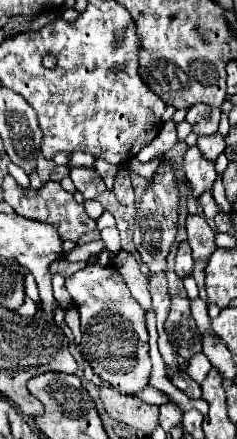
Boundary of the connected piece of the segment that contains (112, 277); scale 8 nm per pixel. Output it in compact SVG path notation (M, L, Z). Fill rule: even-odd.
M91 255L83 269L67 277L67 291L81 315L81 331L85 335L85 345L79 345L79 347L81 347L83 359L89 361L91 369L117 391L139 393L149 383L149 375L151 375L151 359L149 359L149 345L147 345L149 335L145 327L145 313L129 293L117 269L113 265L101 265L97 255Z

